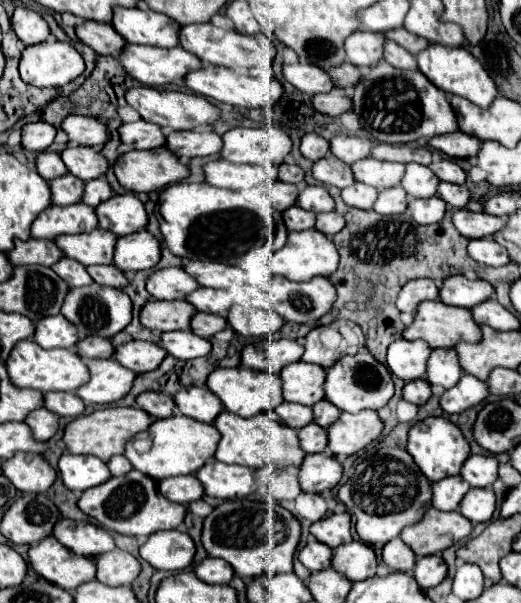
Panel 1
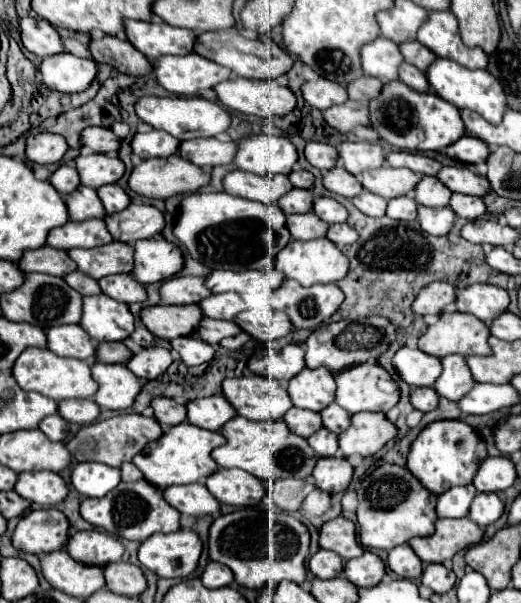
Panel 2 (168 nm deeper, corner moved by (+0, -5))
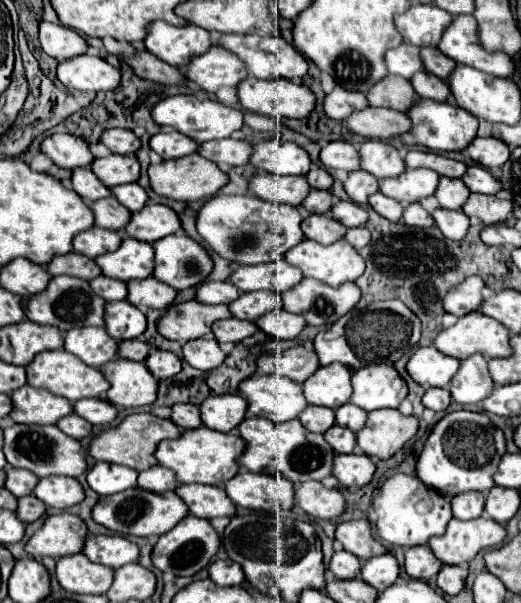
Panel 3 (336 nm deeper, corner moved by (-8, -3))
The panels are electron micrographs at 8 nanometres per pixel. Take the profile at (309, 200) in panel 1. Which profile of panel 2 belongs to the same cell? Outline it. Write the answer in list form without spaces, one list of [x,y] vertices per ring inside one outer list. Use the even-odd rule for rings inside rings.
[[[318,197],[314,201],[314,213],[326,221],[326,223],[346,223],[348,219],[348,211],[344,205],[340,205],[336,199],[332,197]]]

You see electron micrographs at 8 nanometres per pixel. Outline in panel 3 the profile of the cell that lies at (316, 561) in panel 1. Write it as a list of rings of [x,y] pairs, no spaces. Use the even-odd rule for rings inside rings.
[[[336,551],[330,559],[328,569],[334,573],[336,579],[354,579],[360,575],[360,559],[348,551]]]

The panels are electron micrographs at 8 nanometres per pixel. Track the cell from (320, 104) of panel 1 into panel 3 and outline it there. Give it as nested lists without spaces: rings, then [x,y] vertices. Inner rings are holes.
[[[366,107],[362,111],[354,111],[346,119],[346,127],[368,139],[392,139],[410,131],[410,119],[394,109]]]

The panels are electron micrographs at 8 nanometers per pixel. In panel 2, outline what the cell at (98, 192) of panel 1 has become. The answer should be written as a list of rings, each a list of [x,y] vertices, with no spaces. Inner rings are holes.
[[[104,185],[104,187],[98,189],[98,195],[104,201],[104,207],[106,207],[108,215],[124,211],[128,207],[128,203],[130,203],[128,193],[120,185]]]

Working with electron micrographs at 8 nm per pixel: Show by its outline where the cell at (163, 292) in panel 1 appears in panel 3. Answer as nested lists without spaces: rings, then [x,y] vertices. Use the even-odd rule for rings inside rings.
[[[204,281],[196,287],[196,301],[200,303],[230,303],[234,299],[238,299],[240,291],[236,287],[232,287],[232,283],[224,281]]]

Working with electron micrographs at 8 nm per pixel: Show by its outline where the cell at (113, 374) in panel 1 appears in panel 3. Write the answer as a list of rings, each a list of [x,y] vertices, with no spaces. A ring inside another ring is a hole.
[[[112,359],[100,367],[100,373],[110,383],[108,401],[116,407],[142,407],[156,401],[158,381],[148,367],[138,361]]]

